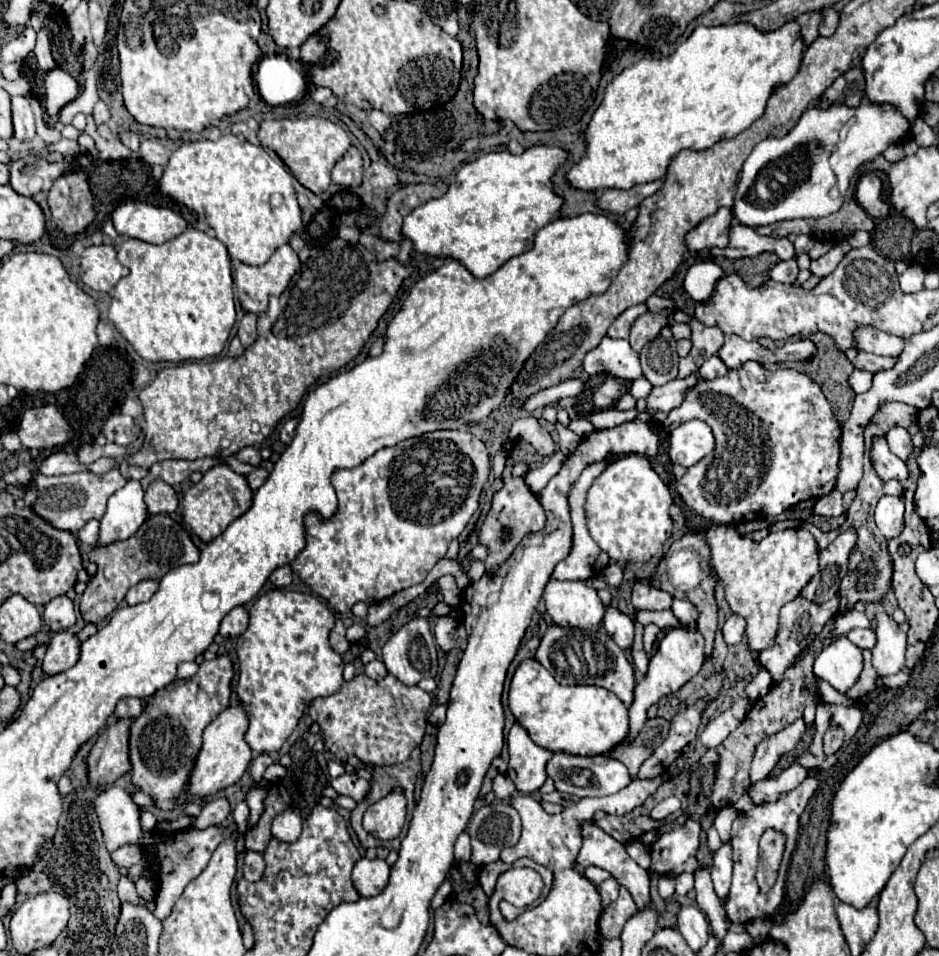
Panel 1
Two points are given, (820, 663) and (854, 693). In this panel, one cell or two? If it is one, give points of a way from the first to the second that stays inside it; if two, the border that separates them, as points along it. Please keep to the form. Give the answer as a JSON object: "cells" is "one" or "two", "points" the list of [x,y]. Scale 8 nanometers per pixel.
{"cells":"two","points":[[843,693],[846,692],[846,690],[849,690],[858,681],[858,678],[862,673],[863,654],[861,649]]}

